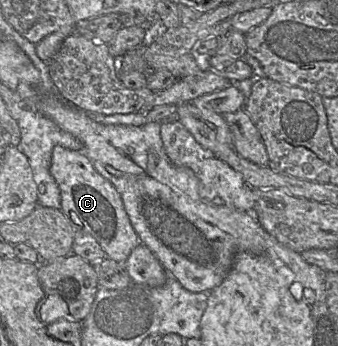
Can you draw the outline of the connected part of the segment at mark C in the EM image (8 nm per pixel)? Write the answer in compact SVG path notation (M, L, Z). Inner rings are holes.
M56 145L52 150L49 171L59 187L60 210L73 228L92 235L105 252L105 257L124 264L141 241L113 185L96 171L85 155L60 145Z

